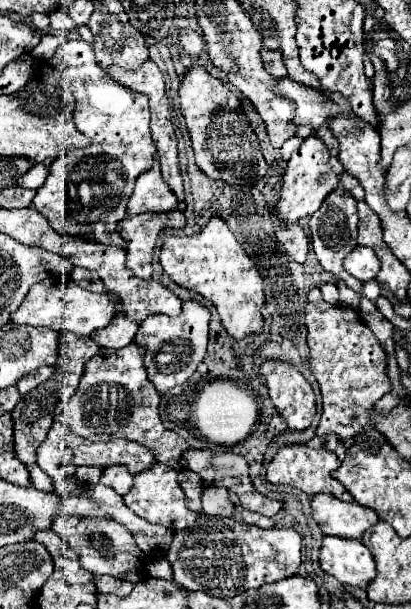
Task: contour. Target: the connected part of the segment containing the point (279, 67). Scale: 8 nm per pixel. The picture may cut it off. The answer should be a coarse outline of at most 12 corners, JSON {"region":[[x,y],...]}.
{"region":[[261,50],[265,70],[283,78],[287,74],[283,54]]}

